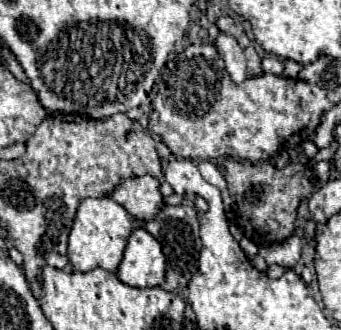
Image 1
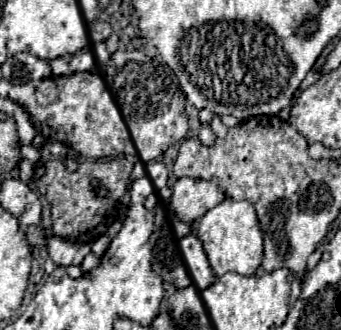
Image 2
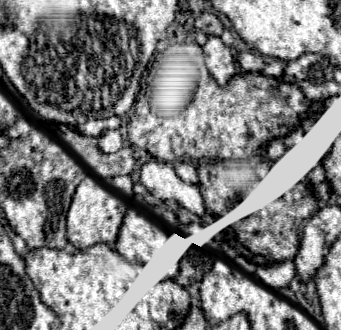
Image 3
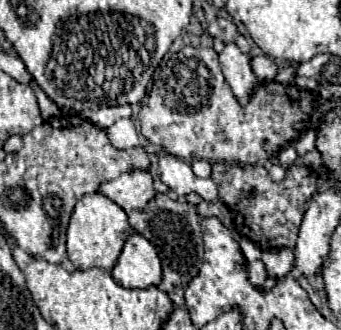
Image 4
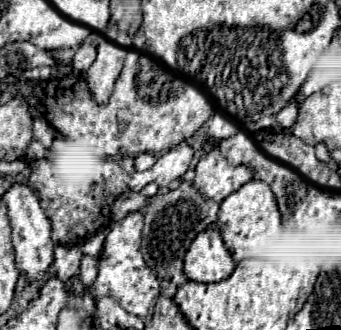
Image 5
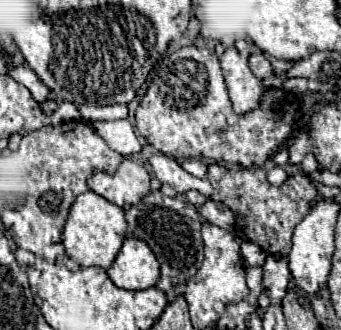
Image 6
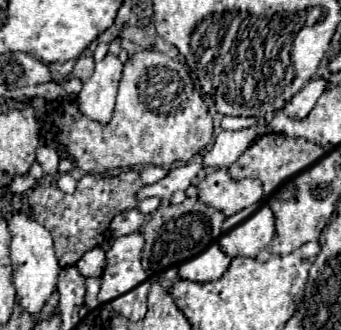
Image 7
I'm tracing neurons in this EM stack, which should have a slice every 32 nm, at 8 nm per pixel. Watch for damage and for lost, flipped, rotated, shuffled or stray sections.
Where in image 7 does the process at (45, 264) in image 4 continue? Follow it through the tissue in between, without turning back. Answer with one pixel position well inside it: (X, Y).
(237, 321)

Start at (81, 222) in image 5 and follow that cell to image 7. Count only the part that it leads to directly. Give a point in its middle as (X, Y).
(78, 222)

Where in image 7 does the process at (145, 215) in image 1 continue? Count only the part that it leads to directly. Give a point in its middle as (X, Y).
(218, 192)

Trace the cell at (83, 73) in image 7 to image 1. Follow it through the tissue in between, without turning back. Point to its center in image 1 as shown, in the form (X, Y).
(270, 65)

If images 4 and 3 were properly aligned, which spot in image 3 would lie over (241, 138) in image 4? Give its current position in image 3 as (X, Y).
(223, 130)

